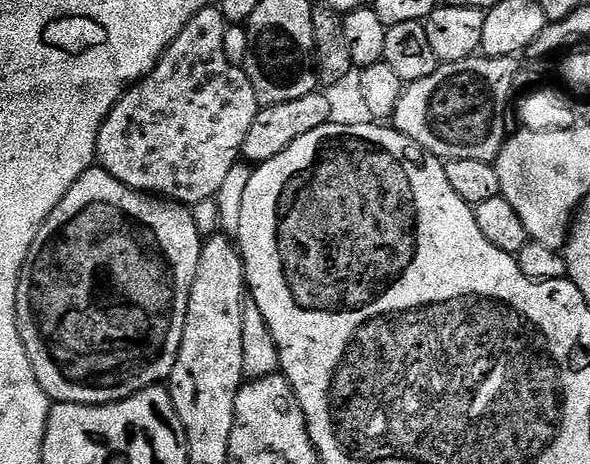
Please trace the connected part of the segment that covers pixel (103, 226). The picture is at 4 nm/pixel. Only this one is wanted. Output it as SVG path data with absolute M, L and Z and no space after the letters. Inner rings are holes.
M92 165L79 180L65 193L61 205L49 213L45 225L37 233L31 246L27 263L17 285L17 326L21 341L29 353L33 373L45 389L47 398L55 403L80 403L90 407L100 407L103 403L120 403L122 399L133 397L146 387L153 387L170 380L171 370L177 361L181 341L185 333L185 317L189 309L189 289L193 289L193 277L197 273L197 261L201 257L204 240L194 224L192 208L170 199L156 197L150 193L135 191L121 185L98 165Z

